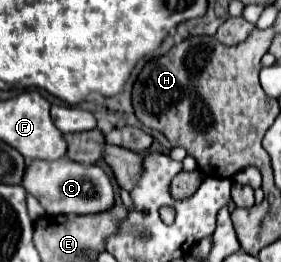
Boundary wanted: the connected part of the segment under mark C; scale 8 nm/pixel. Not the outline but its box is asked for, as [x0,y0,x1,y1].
[22,158,114,214]

